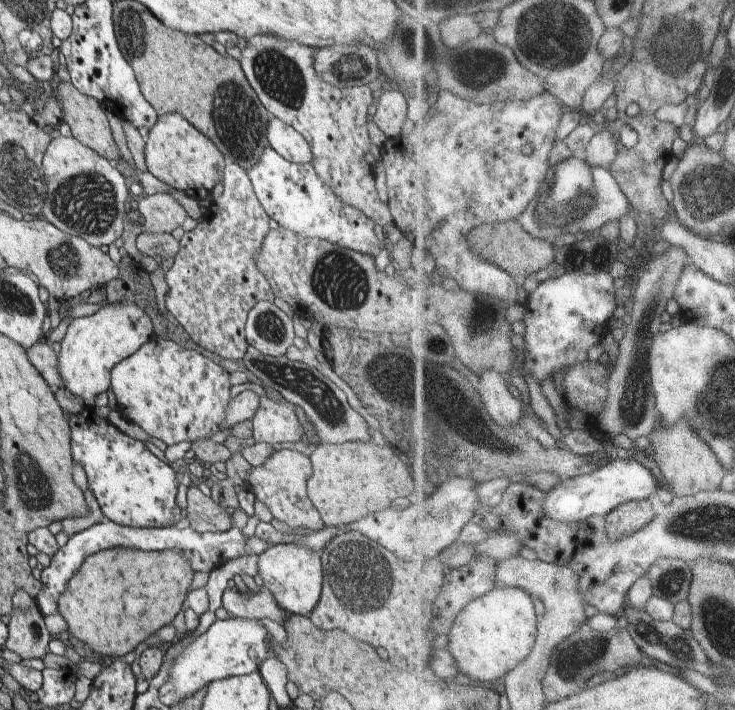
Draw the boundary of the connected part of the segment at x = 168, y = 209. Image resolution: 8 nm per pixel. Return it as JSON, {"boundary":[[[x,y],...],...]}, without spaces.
{"boundary":[[[168,194],[144,195],[133,201],[140,211],[143,233],[172,233],[181,227],[188,212]]]}

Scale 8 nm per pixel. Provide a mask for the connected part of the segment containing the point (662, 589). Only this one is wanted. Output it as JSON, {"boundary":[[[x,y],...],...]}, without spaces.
{"boundary":[[[667,557],[658,560],[649,573],[655,595],[678,605],[691,596],[695,580],[695,563]]]}

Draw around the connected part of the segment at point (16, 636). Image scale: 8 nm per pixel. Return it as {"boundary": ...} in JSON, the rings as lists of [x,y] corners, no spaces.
{"boundary":[[[36,601],[34,605],[26,608],[26,610],[20,610],[20,608],[13,609],[10,616],[11,620],[7,625],[9,638],[4,648],[18,653],[22,657],[22,660],[29,658],[46,659],[50,655],[48,648],[51,642],[51,636],[45,628],[43,615],[39,612]]]}

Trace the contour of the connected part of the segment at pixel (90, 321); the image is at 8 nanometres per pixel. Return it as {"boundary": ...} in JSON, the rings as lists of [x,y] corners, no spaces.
{"boundary":[[[132,302],[103,303],[95,314],[72,319],[66,336],[60,342],[62,350],[57,356],[57,370],[66,390],[82,398],[86,406],[95,407],[96,396],[106,393],[111,386],[112,368],[155,337],[153,323]]]}

